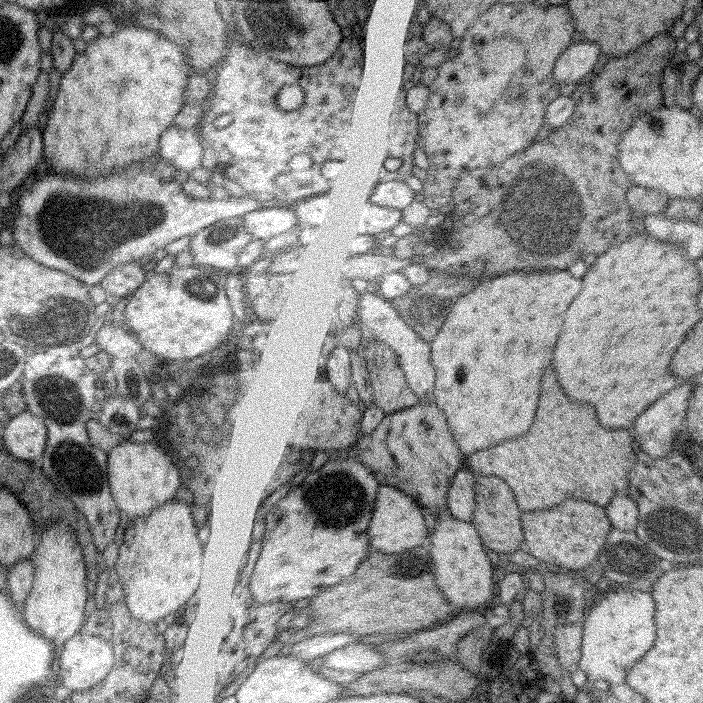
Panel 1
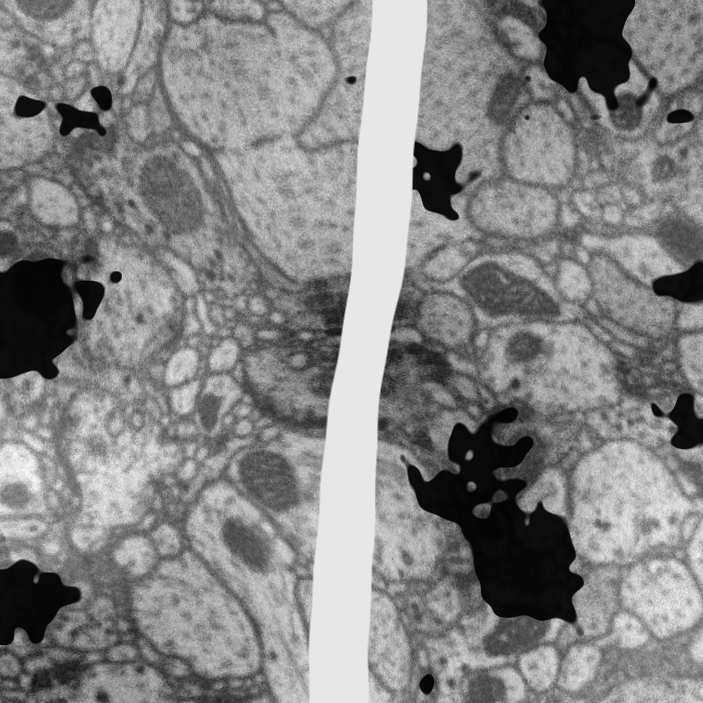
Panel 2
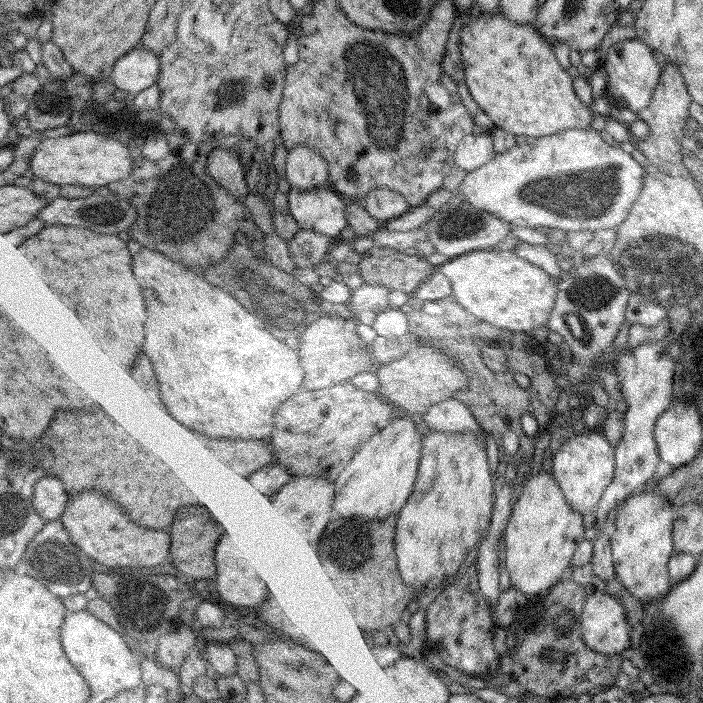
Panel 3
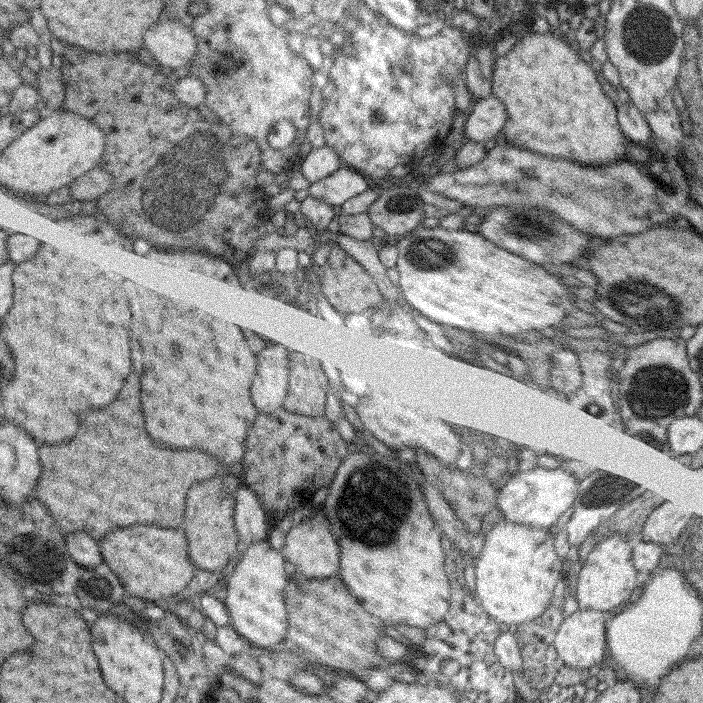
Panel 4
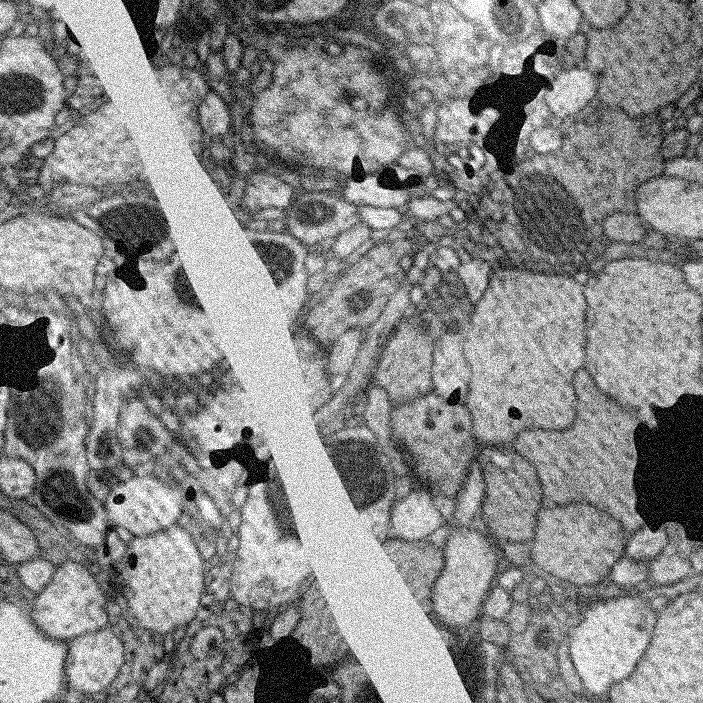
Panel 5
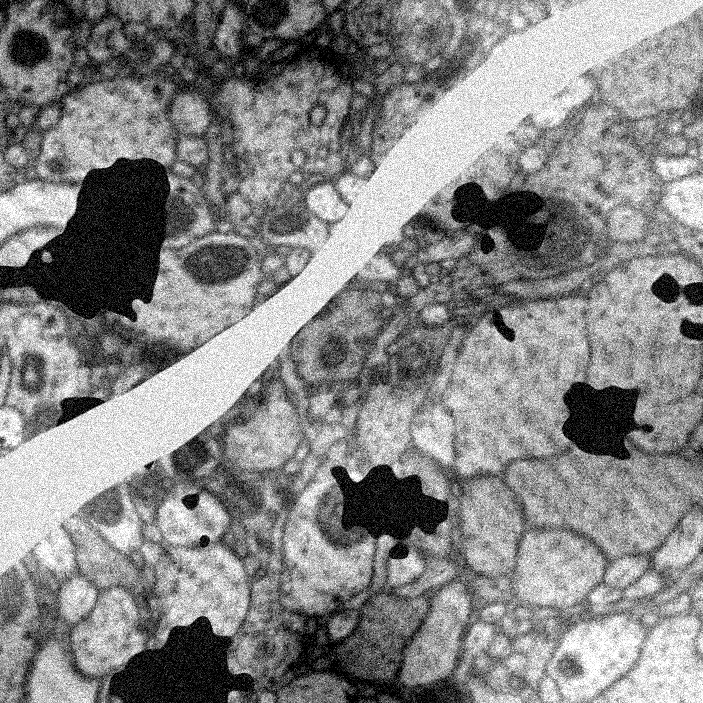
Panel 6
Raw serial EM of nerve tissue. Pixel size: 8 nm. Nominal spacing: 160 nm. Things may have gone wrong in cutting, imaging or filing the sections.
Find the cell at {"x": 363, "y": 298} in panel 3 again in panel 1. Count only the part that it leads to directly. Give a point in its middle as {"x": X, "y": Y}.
{"x": 415, "y": 357}

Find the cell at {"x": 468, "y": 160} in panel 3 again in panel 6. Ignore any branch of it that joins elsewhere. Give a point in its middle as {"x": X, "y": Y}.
{"x": 191, "y": 111}

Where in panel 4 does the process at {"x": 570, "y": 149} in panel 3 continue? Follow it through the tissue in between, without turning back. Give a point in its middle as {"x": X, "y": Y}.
{"x": 589, "y": 202}

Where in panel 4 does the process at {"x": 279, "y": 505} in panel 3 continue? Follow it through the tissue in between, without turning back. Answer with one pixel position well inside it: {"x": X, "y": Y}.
{"x": 255, "y": 585}

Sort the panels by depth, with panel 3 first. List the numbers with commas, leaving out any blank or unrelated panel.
3, 1, 4, 5, 6, 2

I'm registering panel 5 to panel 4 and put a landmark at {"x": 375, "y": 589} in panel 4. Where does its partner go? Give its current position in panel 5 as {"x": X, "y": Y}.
{"x": 294, "y": 573}

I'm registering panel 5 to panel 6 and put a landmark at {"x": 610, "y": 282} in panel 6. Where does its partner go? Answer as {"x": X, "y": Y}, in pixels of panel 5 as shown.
{"x": 604, "y": 277}

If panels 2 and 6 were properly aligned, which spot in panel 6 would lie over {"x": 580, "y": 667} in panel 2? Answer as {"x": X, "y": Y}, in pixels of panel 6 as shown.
{"x": 52, "y": 542}

